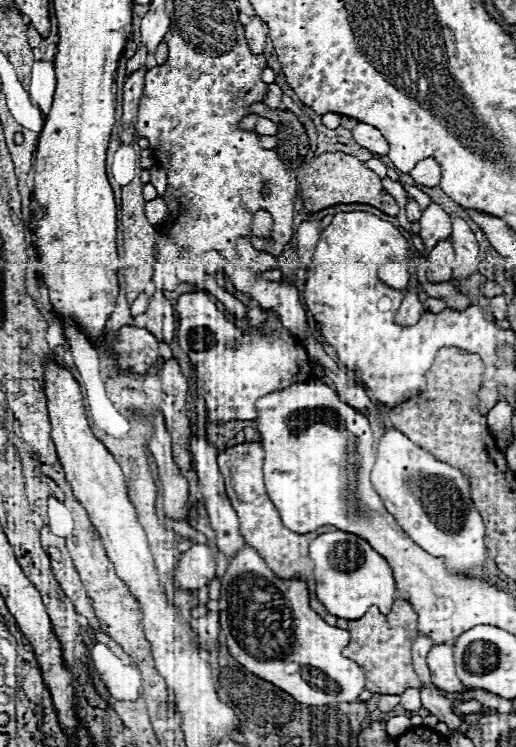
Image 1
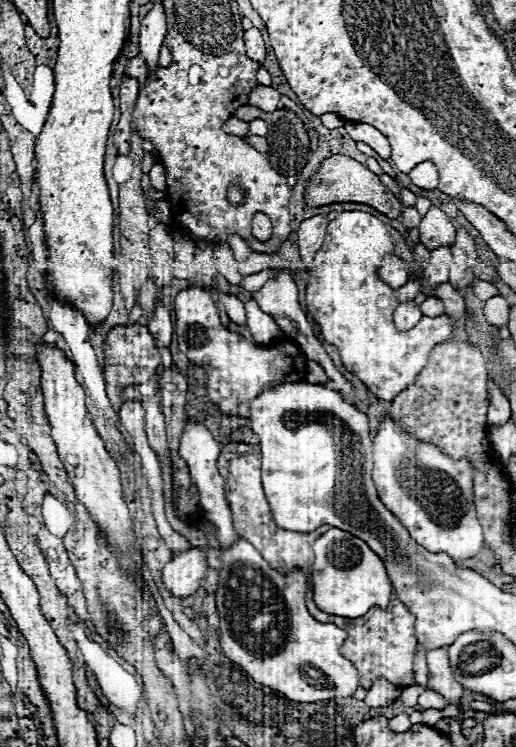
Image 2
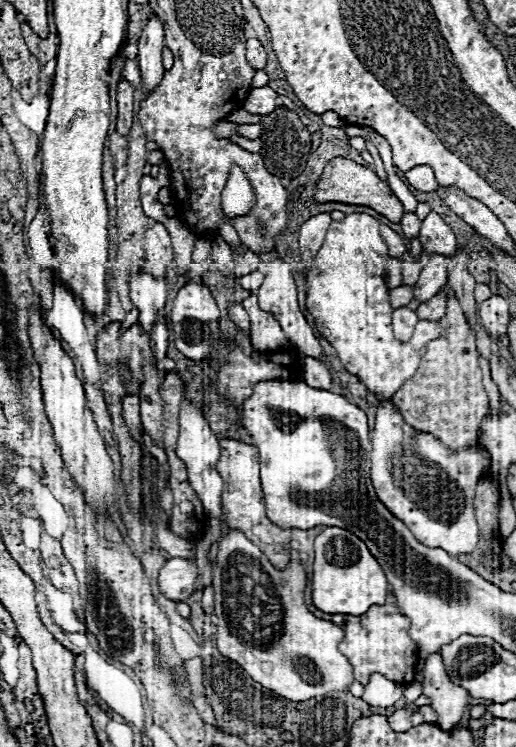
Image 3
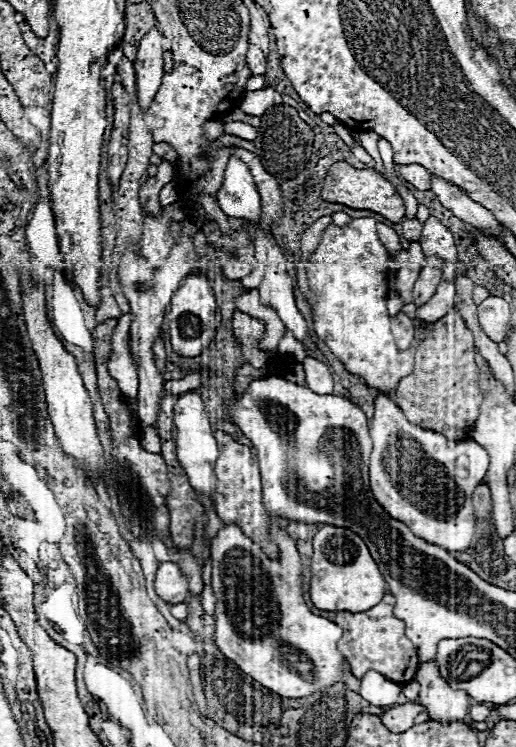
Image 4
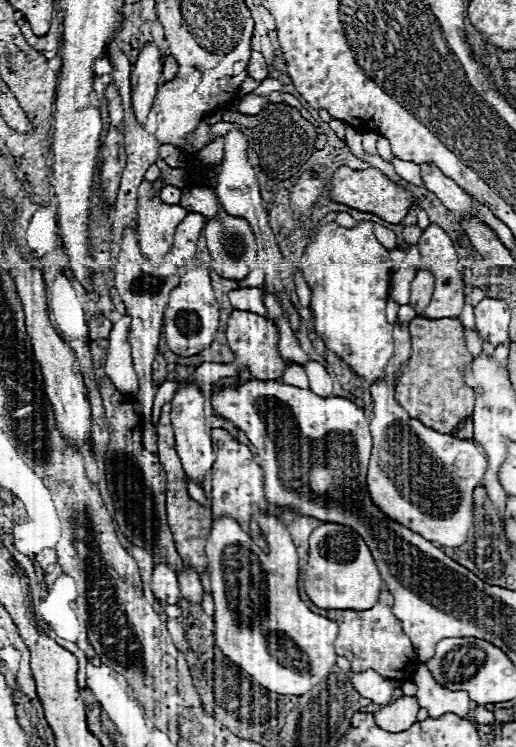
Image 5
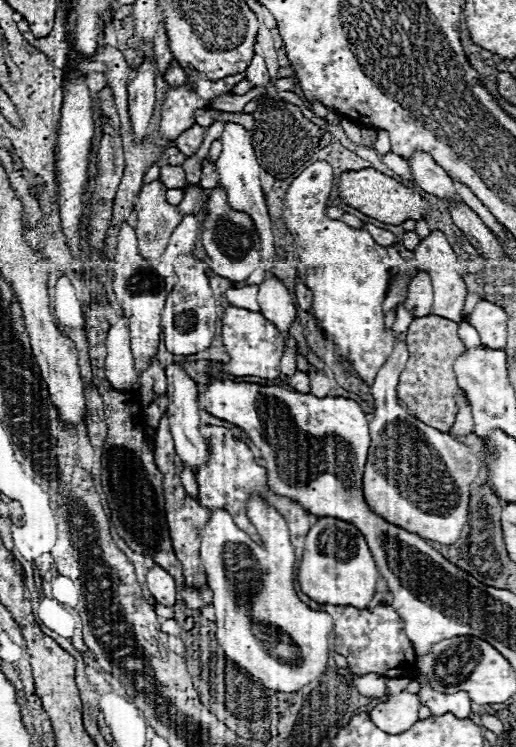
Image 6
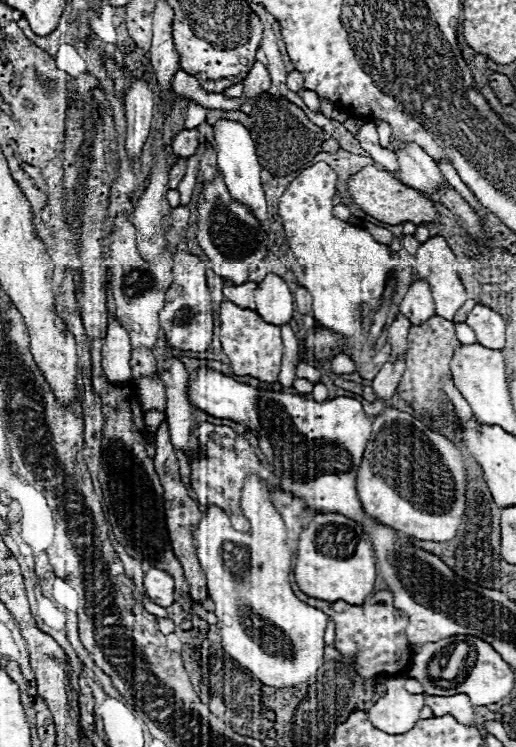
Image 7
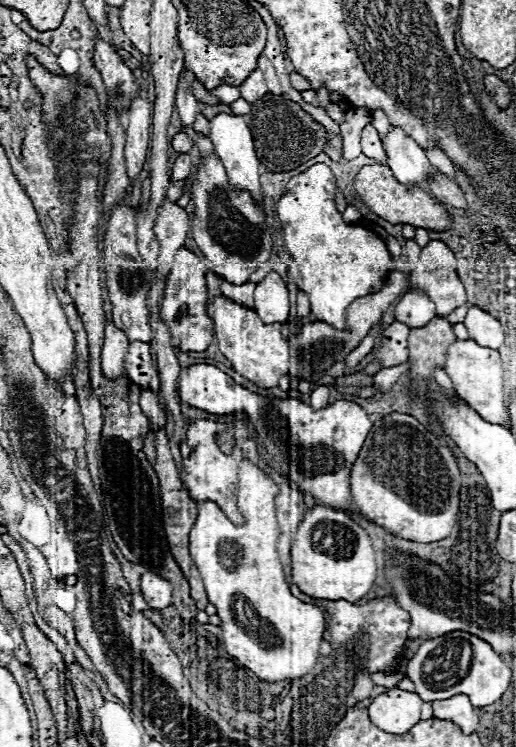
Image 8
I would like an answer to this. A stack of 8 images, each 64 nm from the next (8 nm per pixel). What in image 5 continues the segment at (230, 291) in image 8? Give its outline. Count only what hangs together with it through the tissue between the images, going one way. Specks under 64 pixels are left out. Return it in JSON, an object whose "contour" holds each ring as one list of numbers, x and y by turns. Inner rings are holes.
{"contour":[[240,288,240,290,230,292,228,298,236,310,244,310,244,312,252,312,252,314,268,318,268,310,262,302,262,290,260,288]]}

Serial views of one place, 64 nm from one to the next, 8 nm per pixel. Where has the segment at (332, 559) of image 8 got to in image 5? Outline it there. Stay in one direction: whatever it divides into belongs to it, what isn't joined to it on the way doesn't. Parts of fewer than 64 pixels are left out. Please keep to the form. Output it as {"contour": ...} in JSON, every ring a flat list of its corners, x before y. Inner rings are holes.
{"contour":[[324,522,310,536,310,558,304,568,304,588,310,600,324,610,368,610,380,596,382,578,364,540,348,526]]}

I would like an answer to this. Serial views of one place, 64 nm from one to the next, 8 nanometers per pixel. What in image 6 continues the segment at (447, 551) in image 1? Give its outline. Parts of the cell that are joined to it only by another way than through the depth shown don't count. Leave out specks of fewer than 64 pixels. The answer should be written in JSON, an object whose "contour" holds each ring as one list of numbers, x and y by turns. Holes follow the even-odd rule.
{"contour":[[396,340,392,356,370,386,376,410,370,420,372,444,362,478,364,498,368,506,390,524,414,532,424,540,448,546,456,544,462,528,468,524,470,484,478,478,484,460,474,454,470,446,454,440,450,434,426,426,398,404,396,386,406,360,406,342]]}

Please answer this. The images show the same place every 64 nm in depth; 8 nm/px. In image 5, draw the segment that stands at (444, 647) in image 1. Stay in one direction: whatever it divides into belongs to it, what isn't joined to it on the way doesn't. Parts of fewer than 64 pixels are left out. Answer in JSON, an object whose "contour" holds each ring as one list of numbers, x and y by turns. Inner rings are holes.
{"contour":[[420,664,412,676,412,682,418,684,418,702,428,710,430,718,440,718,444,714,456,714,466,718,470,712,470,698,466,692,454,692,436,684,432,672,428,672,426,664]]}

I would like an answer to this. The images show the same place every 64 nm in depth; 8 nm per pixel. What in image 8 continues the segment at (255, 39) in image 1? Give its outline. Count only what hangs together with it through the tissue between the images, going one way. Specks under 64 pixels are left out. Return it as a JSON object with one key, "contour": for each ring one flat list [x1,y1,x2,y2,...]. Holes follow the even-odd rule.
{"contour":[[256,68,252,72,252,76,248,76,248,80,244,80,244,84,240,84,240,92,242,92,242,98,250,104,260,100,260,96,268,94,268,86,264,82,264,74,260,68]]}

